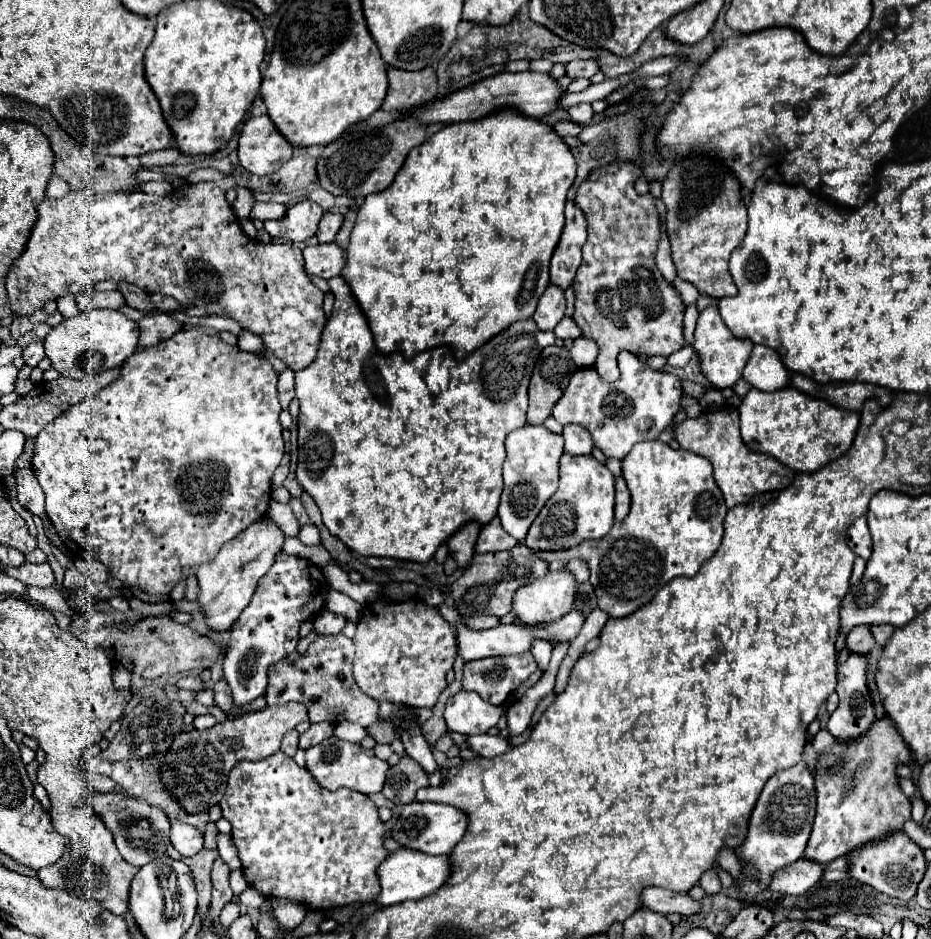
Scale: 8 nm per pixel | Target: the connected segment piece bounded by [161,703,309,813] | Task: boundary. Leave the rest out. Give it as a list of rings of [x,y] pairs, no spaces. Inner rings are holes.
[[[287,703],[283,707],[265,707],[257,713],[245,713],[241,717],[235,717],[235,719],[225,719],[223,723],[215,723],[209,731],[187,731],[187,733],[179,733],[165,759],[163,759],[163,767],[161,767],[161,783],[165,787],[165,791],[171,791],[171,795],[181,803],[181,807],[185,807],[187,813],[201,813],[201,811],[207,811],[209,807],[217,805],[223,795],[225,795],[225,787],[227,787],[227,775],[229,771],[235,767],[235,763],[243,761],[243,759],[265,759],[273,753],[279,751],[279,745],[281,745],[281,739],[287,731],[295,729],[301,721],[309,721],[309,715],[305,711],[305,705],[301,703]]]

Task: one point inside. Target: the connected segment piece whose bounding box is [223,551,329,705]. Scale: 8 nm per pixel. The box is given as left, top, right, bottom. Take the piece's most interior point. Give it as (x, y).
(293, 591)

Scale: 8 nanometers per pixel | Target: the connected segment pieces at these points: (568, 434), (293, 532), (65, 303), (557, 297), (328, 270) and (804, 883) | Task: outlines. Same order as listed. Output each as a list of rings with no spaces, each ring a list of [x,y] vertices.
[[[567,425],[563,429],[565,437],[565,453],[569,455],[591,455],[593,449],[593,439],[585,427],[579,425]]]
[[[275,499],[269,501],[269,511],[267,515],[285,531],[285,535],[289,537],[297,537],[299,533],[299,523],[291,511],[291,505],[289,503],[279,503]]]
[[[73,295],[61,297],[61,299],[57,301],[57,307],[59,307],[59,311],[61,311],[61,315],[63,315],[64,318],[72,318],[79,313]]]
[[[549,285],[547,291],[543,293],[537,311],[533,315],[533,321],[539,331],[553,331],[555,325],[561,321],[565,313],[565,297],[563,291],[555,285]]]
[[[335,243],[313,245],[303,249],[303,261],[305,261],[307,275],[331,279],[339,275],[341,269],[345,267],[345,253]]]
[[[799,859],[797,863],[791,863],[789,867],[783,867],[779,875],[773,875],[769,889],[789,895],[803,895],[809,887],[819,883],[823,875],[823,865],[815,861]]]

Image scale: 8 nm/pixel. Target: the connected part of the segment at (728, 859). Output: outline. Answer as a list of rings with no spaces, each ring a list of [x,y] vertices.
[[[723,851],[721,855],[719,855],[719,863],[721,863],[721,869],[725,869],[727,873],[731,873],[731,877],[739,877],[741,875],[741,865],[739,865],[739,861],[737,861],[737,857],[731,853],[731,851]]]

